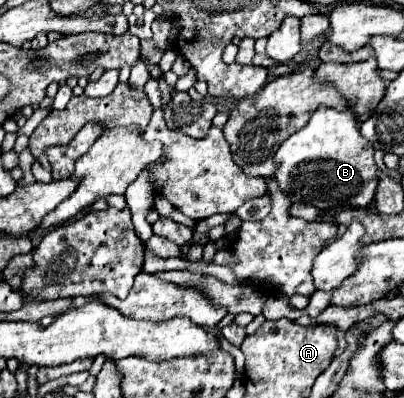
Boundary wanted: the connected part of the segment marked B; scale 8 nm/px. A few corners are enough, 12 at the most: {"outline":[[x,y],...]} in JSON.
{"outline":[[316,109],[274,179],[326,211],[376,197],[374,147],[352,111]]}

